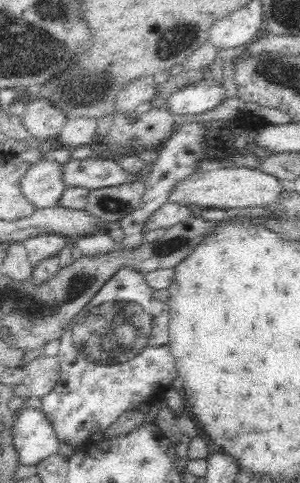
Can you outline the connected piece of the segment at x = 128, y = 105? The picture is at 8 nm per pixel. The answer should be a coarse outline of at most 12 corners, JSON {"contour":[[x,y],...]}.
{"contour":[[152,76],[130,81],[117,95],[116,113],[131,113],[152,102]]}

